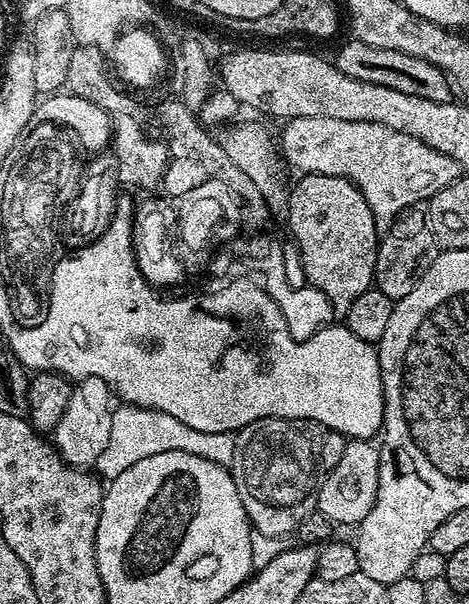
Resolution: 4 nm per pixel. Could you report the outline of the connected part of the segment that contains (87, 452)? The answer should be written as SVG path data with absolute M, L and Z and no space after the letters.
M87 377L80 380L73 387L71 397L67 401L67 409L63 409L63 417L57 422L55 430L52 432L51 439L60 453L62 459L71 467L78 469L89 469L94 466L99 457L99 453L103 453L103 449L107 449L107 441L111 437L111 417L115 410L115 396L113 388L107 385L107 381L103 381L99 377Z

